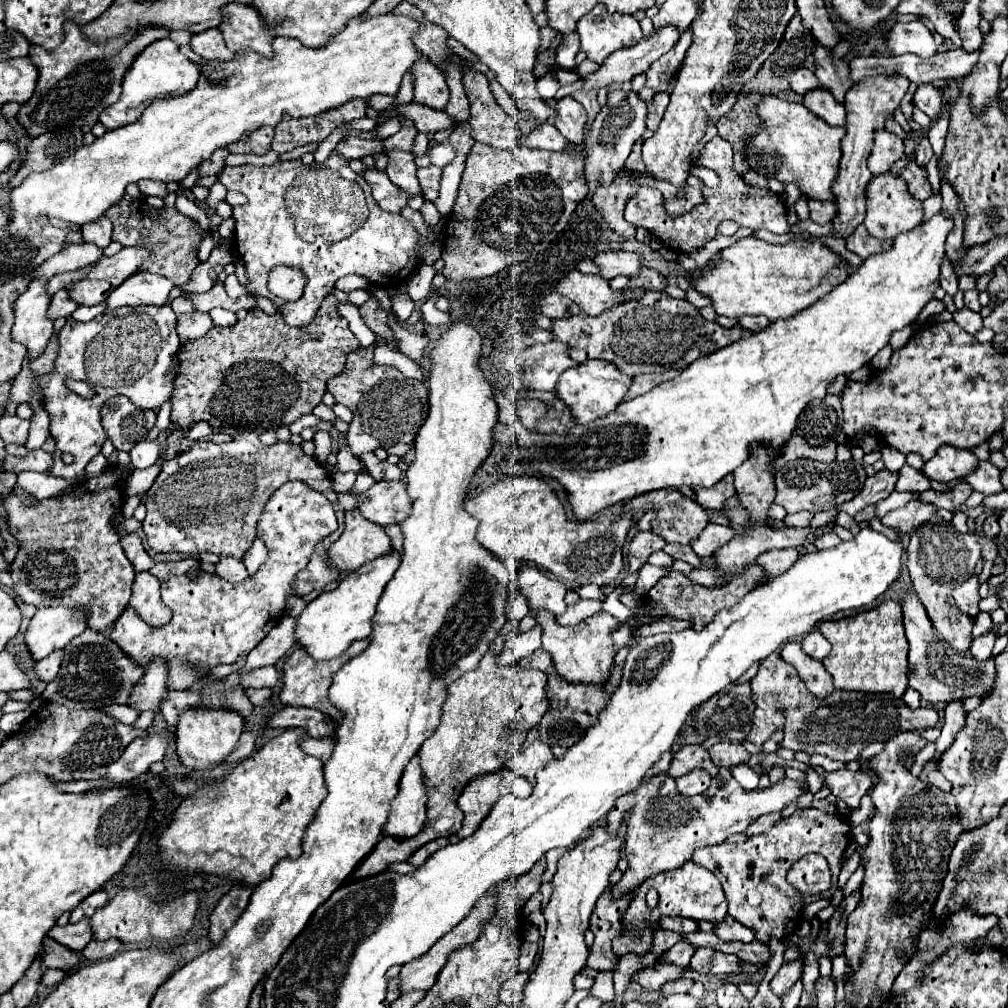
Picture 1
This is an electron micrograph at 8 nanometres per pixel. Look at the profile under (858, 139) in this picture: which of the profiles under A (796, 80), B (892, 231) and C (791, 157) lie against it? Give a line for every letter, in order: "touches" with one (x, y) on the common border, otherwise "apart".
A: apart
B: touches (865, 198)
C: touches (838, 164)

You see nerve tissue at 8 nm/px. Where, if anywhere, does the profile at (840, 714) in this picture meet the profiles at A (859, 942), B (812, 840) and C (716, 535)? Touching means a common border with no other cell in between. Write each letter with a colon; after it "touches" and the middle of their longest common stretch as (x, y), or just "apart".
A: touches (901, 732)
B: apart
C: apart

